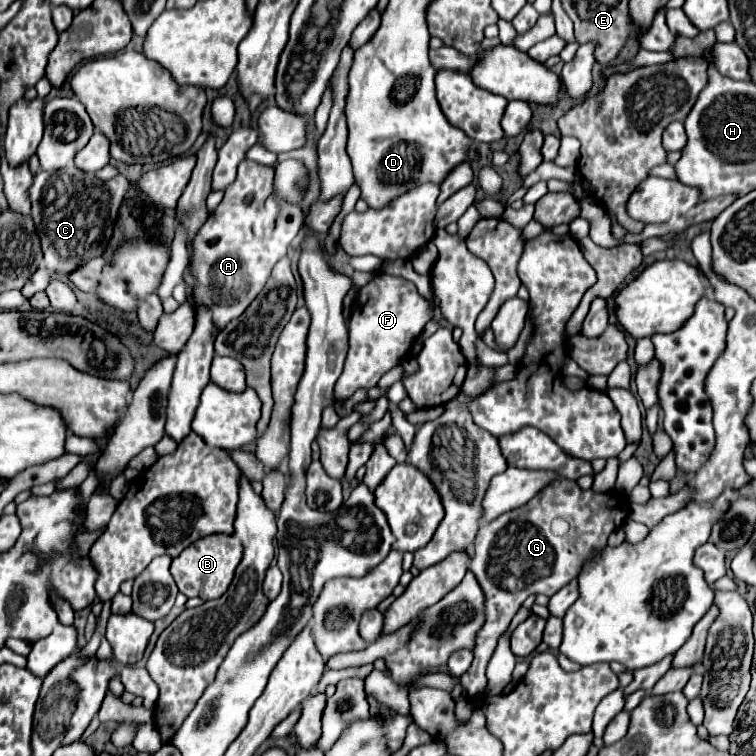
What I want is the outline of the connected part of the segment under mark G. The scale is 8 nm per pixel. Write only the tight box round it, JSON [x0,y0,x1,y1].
[460,477,630,701]

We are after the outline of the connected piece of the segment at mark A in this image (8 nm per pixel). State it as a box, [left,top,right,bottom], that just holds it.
[192,159,302,333]

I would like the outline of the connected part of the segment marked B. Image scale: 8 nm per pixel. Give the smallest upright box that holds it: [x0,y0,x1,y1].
[170,535,242,601]

